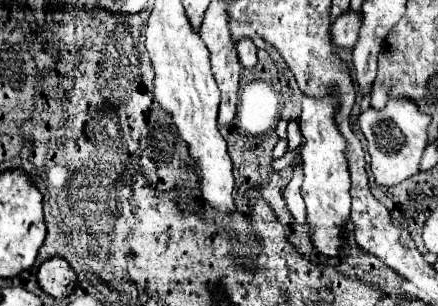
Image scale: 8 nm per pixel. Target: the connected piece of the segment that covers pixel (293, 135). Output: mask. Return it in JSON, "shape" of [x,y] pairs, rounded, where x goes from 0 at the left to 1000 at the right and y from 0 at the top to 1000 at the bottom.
{"shape":[[[664,392],[655,415],[655,458],[658,484],[655,493],[667,493],[676,487],[689,467],[689,435],[685,431],[683,399],[676,392]]]}

